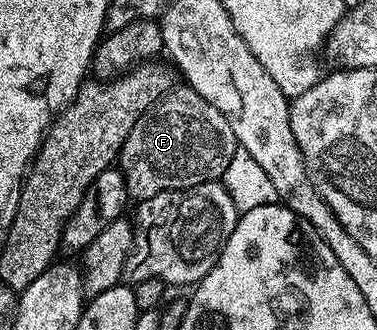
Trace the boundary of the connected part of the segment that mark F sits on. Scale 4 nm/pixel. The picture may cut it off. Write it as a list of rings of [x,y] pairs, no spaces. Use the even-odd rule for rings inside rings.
[[[175,87],[151,109],[142,113],[140,119],[136,119],[132,131],[128,131],[128,139],[124,139],[120,168],[126,192],[135,202],[140,202],[152,199],[152,195],[160,195],[160,191],[191,189],[209,181],[221,182],[238,147],[236,135],[232,135],[232,127],[228,127],[228,119],[224,119],[224,115],[220,115],[208,99],[192,88]]]

